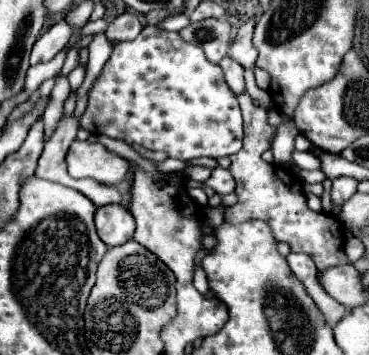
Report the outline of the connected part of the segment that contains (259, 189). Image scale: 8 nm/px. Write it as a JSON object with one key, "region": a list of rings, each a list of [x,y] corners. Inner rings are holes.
{"region":[[[242,92],[238,96],[242,114],[244,114],[244,146],[240,152],[232,154],[232,166],[230,172],[236,178],[236,194],[238,204],[226,208],[226,222],[244,222],[244,220],[266,220],[274,232],[274,238],[278,242],[288,242],[292,246],[292,252],[306,252],[314,258],[316,268],[330,268],[348,264],[348,258],[344,254],[344,240],[346,230],[344,226],[324,212],[314,212],[306,204],[302,180],[292,168],[268,164],[262,159],[262,154],[271,148],[274,128],[268,124],[268,112],[260,106],[252,104],[252,98],[248,92]]]}

